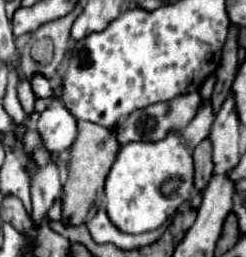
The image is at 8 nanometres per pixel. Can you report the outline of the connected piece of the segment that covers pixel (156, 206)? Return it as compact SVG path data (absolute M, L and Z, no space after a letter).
M168 135L156 143L122 145L106 177L106 213L124 233L146 233L158 229L190 197L192 179L192 157L176 135Z

